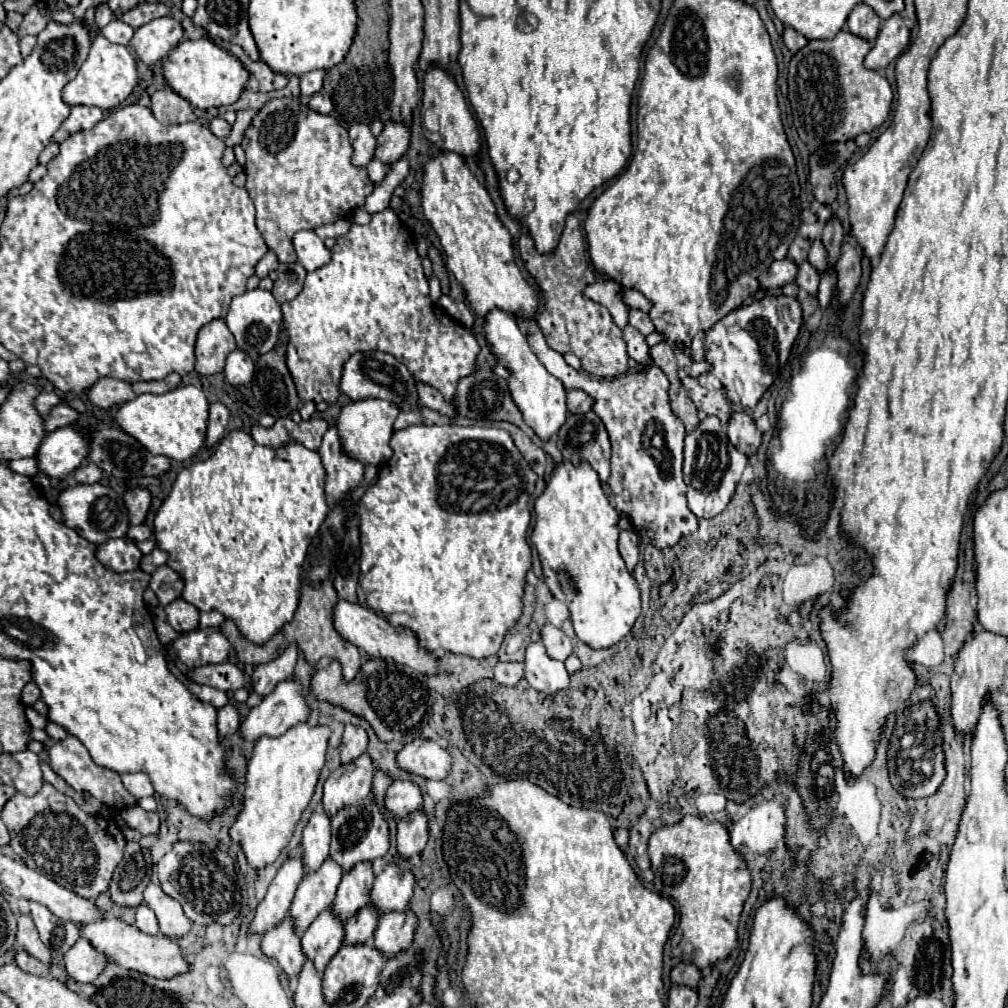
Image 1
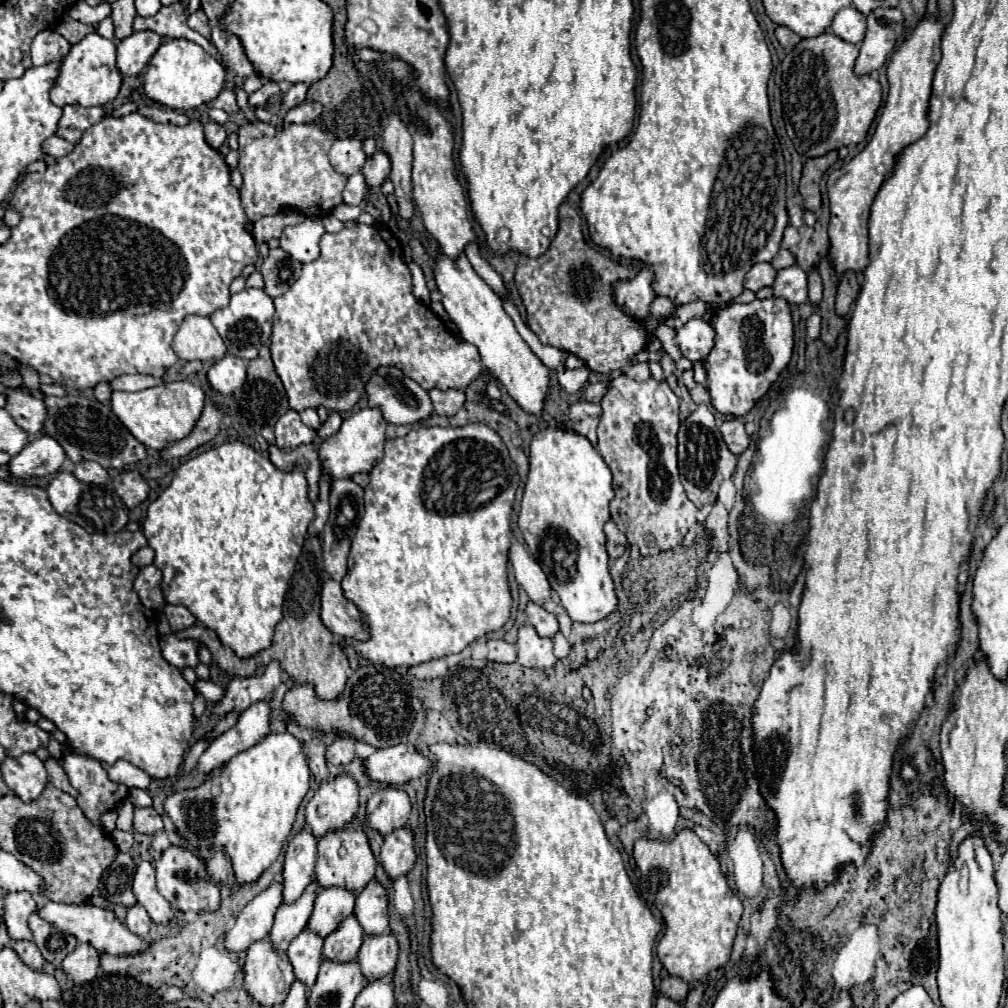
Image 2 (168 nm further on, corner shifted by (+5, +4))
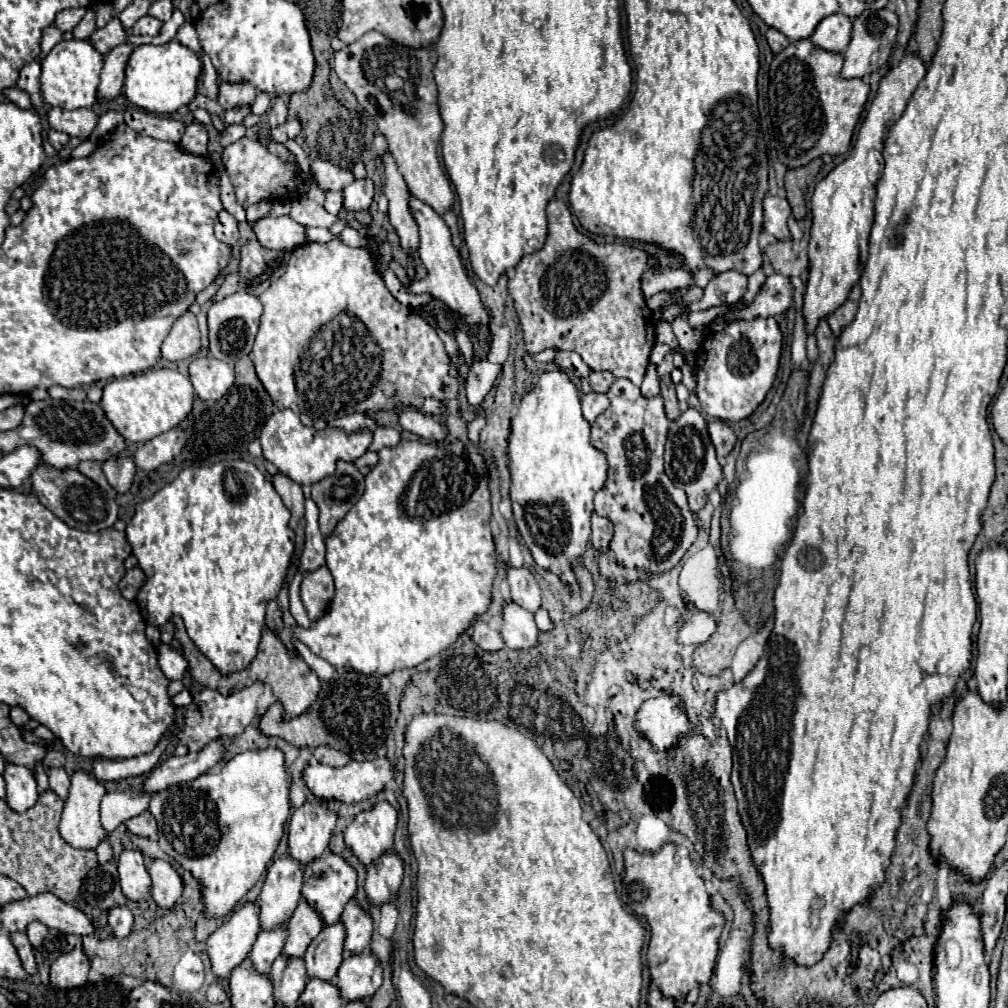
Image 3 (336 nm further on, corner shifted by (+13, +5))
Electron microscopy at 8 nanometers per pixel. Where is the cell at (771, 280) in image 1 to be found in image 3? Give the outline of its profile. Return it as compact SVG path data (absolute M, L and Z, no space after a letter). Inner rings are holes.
M726 270L714 276L704 288L702 300L686 306L686 310L696 312L696 310L708 310L718 304L734 304L742 300L742 296L746 294L746 288L748 288L748 278L742 272Z

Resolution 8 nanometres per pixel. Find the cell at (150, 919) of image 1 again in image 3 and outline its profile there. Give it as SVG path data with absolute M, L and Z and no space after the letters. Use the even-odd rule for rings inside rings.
M118 906L118 908L112 908L112 910L108 912L108 924L112 926L116 938L124 938L124 936L128 936L128 934L132 932L134 916L132 916L130 908Z

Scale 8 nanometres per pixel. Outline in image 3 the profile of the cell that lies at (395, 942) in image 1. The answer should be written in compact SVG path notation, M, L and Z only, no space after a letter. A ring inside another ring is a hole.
M360 952L344 958L336 976L346 1000L368 1000L382 984L382 966L374 954Z

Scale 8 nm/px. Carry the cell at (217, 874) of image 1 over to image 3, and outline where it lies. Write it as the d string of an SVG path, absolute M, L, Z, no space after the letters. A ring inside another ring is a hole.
M154 860L148 868L152 878L152 898L162 908L174 908L184 892L182 876L166 860Z

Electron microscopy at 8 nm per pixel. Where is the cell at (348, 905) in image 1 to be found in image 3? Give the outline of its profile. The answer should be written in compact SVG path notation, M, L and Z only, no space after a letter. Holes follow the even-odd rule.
M304 898L298 902L292 918L288 920L288 940L284 946L286 956L302 956L310 942L320 934L324 922L316 908L312 908Z

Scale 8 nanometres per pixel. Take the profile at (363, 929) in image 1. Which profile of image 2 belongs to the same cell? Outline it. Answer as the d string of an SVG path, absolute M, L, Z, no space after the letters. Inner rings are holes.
M350 915L348 919L344 919L340 923L340 927L334 933L330 933L324 939L322 959L332 959L338 963L354 961L358 955L358 949L362 945L362 939L364 939L364 931L362 931L358 919L354 915Z

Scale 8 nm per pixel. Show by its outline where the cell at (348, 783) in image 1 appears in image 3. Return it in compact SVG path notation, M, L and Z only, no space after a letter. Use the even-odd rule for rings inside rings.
M304 802L294 810L288 826L288 852L302 864L320 858L328 848L338 816L322 802Z

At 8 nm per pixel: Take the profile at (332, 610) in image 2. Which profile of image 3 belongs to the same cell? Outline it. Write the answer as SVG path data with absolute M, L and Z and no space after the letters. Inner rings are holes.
M320 566L318 570L306 574L306 578L302 580L300 598L312 622L316 622L326 612L332 596L334 596L334 580L326 566Z

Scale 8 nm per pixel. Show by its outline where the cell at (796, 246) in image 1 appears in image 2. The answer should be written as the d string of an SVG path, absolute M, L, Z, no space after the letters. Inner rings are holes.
M780 249L778 255L776 255L774 261L772 261L772 267L784 269L784 267L790 267L790 265L794 265L794 263L796 263L796 261L794 261L794 255L792 255L788 249Z

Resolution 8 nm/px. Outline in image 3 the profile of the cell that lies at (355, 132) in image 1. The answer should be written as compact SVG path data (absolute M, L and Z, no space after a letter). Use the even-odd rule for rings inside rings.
M322 158L312 160L312 172L314 172L316 184L322 190L342 190L344 186L354 182L354 174L350 170L344 170L334 162L322 160Z

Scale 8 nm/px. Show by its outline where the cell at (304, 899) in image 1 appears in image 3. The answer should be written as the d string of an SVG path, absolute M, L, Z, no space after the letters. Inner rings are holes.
M282 924L280 928L274 930L262 930L258 934L256 944L250 950L250 962L258 972L268 972L272 962L276 960L276 956L282 952L284 942L288 938L288 928L286 924Z

